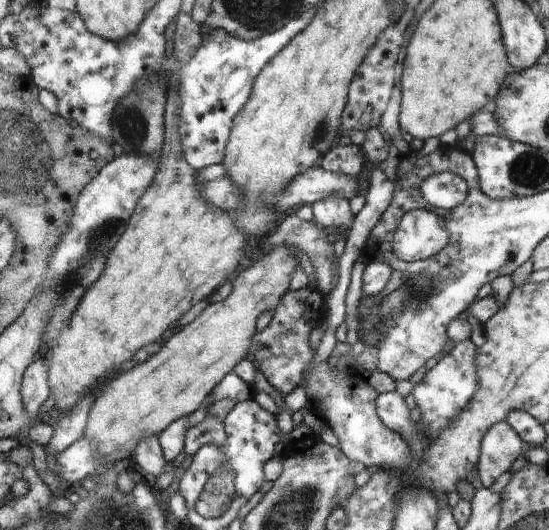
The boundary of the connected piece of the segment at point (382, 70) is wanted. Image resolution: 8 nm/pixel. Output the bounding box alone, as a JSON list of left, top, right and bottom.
[341,21,407,134]

